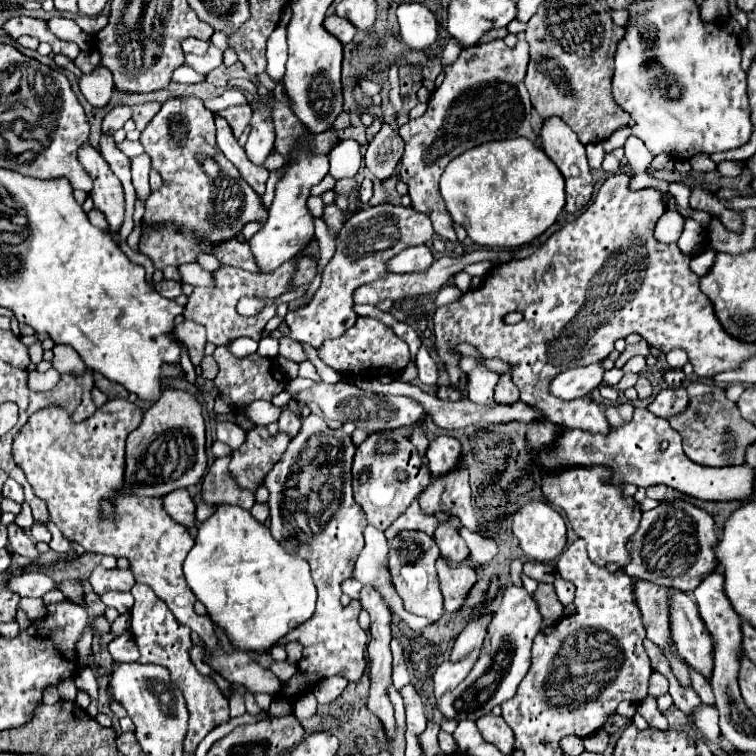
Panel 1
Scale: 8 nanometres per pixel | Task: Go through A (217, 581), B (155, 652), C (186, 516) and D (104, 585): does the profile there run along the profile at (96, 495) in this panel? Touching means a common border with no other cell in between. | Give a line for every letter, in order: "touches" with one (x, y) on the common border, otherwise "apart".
A: touches (183, 572)
B: touches (165, 603)
C: touches (169, 515)
D: touches (132, 574)

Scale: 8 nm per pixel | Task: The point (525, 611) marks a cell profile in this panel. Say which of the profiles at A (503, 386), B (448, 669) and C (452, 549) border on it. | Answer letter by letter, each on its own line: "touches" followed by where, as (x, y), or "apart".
A: apart
B: touches (462, 679)
C: apart

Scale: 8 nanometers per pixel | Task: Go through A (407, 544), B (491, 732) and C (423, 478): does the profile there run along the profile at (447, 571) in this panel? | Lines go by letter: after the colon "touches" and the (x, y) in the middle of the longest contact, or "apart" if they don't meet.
A: touches (438, 584)
B: apart
C: apart

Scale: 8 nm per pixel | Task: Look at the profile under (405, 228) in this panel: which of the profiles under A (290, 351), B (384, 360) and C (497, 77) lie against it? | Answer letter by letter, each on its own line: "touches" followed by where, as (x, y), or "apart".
A: touches (294, 339)
B: touches (340, 335)
C: touches (425, 215)

